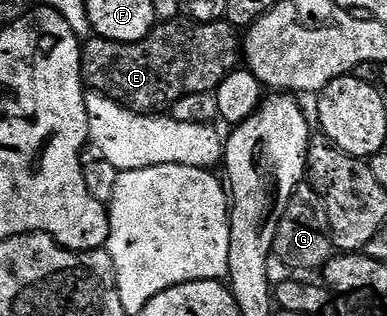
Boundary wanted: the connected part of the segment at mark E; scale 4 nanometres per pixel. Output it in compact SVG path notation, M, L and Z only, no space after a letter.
M178 17L169 22L158 22L145 39L134 43L86 38L81 49L81 78L90 92L106 95L111 101L140 115L156 115L168 112L173 103L179 101L179 97L187 97L191 93L216 92L218 85L232 71L238 70L242 59L243 39L232 23L197 23L188 17Z

